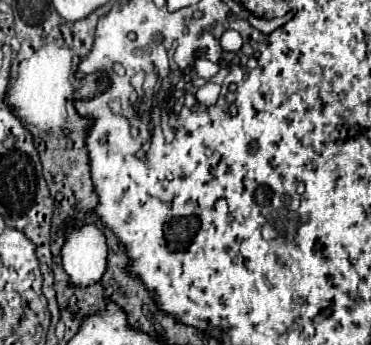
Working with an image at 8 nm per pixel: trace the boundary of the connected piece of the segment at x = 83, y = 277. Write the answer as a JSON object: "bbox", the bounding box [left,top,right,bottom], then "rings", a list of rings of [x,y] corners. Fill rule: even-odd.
{"bbox":[62,225,108,285],"rings":[[[82,225],[64,231],[66,243],[62,249],[62,267],[70,283],[90,285],[100,281],[106,271],[108,248],[102,231],[96,225]]]}

